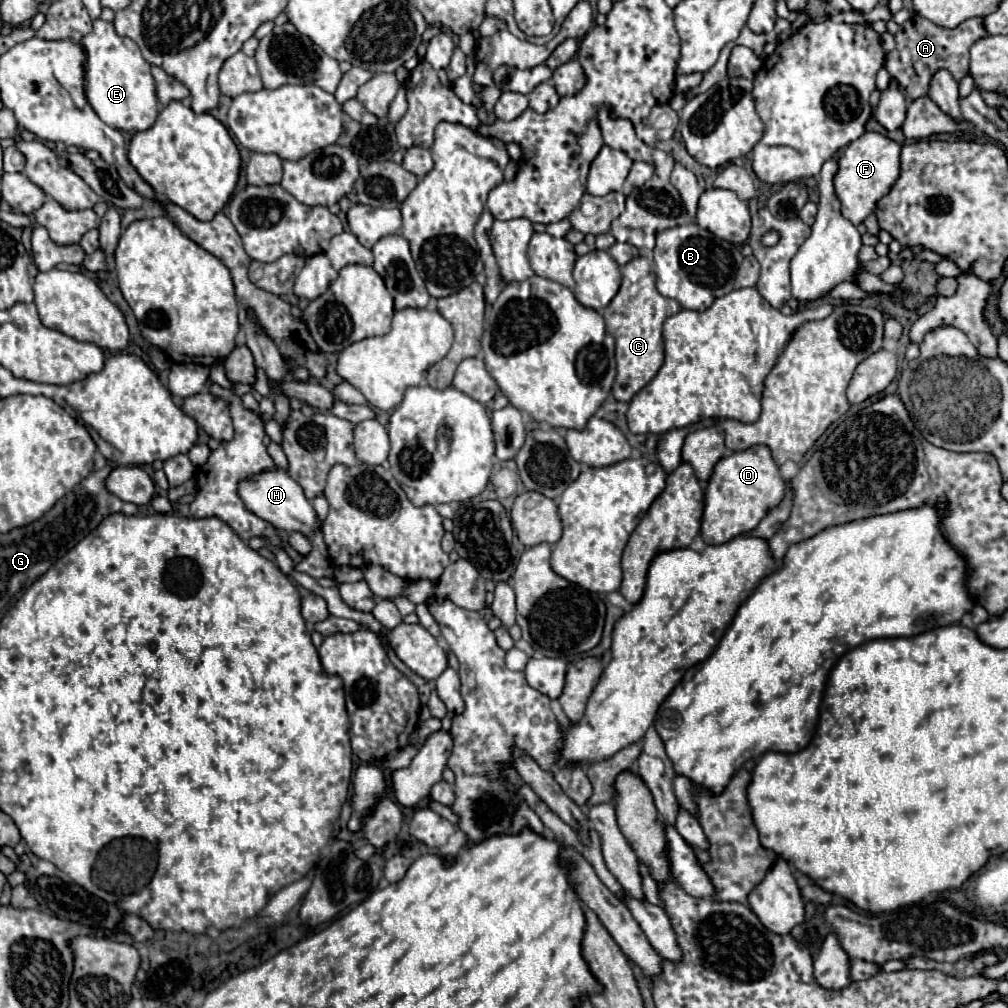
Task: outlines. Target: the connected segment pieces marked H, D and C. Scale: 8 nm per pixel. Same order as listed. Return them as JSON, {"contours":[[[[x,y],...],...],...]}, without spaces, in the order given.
{"contours":[[[[271,470],[271,472],[263,472],[253,480],[245,480],[239,486],[239,494],[245,502],[245,506],[257,514],[259,518],[263,518],[265,522],[273,524],[277,530],[283,530],[287,534],[291,532],[301,532],[303,536],[313,536],[315,530],[321,528],[321,522],[317,518],[315,508],[311,506],[311,502],[305,498],[301,486],[283,470]]],[[[763,444],[751,446],[743,452],[723,456],[707,482],[703,492],[703,516],[701,516],[701,538],[707,544],[725,544],[739,534],[751,532],[763,516],[775,508],[785,496],[785,480],[779,474],[771,450]]],[[[639,256],[627,262],[621,268],[623,282],[611,304],[605,308],[607,332],[615,338],[615,358],[617,358],[617,376],[613,382],[613,396],[619,402],[629,402],[645,384],[653,380],[657,370],[663,364],[663,322],[681,310],[677,300],[663,298],[655,288],[653,266],[647,258]]]]}

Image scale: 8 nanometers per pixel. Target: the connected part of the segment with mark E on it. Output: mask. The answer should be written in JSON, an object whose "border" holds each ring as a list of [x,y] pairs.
{"border":[[[99,18],[93,22],[93,30],[81,40],[81,46],[87,52],[85,94],[97,116],[117,130],[141,132],[151,128],[161,106],[155,96],[151,64],[141,56],[137,44],[131,38],[117,36],[113,24]]]}

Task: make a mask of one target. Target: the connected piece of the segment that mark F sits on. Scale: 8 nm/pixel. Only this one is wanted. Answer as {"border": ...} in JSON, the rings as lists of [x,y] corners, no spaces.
{"border":[[[867,130],[855,142],[847,144],[847,148],[843,148],[839,158],[839,172],[833,182],[835,182],[835,194],[841,202],[841,212],[855,226],[859,226],[869,214],[875,212],[875,204],[879,202],[879,198],[883,198],[899,178],[901,172],[899,154],[901,154],[901,144],[887,138],[885,134],[871,130]]]}

